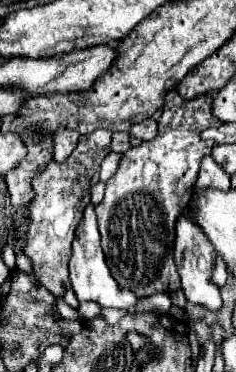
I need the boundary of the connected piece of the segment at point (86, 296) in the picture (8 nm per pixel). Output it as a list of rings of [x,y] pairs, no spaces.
[[[90,203],[84,209],[84,217],[76,229],[76,239],[72,241],[72,257],[70,257],[70,283],[72,289],[78,297],[78,301],[96,301],[100,303],[100,307],[114,307],[114,309],[132,309],[136,307],[136,301],[140,301],[136,297],[136,293],[128,293],[128,289],[120,289],[114,281],[114,277],[110,275],[110,269],[106,265],[102,247],[100,247],[100,233],[96,229],[98,221],[96,221],[96,213],[94,213],[94,205]]]

